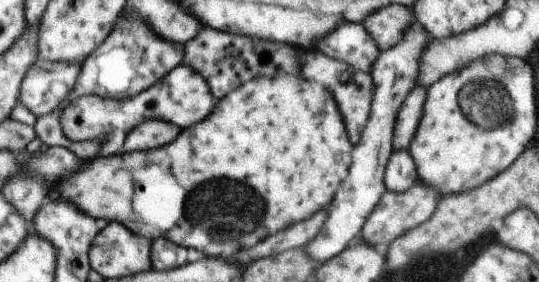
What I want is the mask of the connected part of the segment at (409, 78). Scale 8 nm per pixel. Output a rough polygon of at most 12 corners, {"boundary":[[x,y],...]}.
{"boundary":[[414,22],[382,51],[372,108],[323,229],[304,248],[322,264],[354,243],[387,191],[402,103],[428,40]]}

